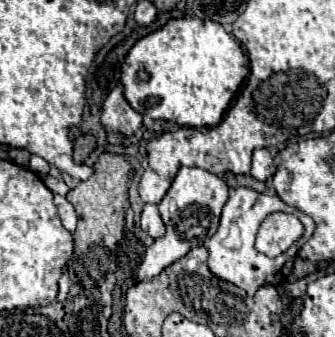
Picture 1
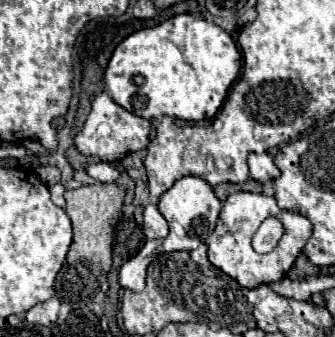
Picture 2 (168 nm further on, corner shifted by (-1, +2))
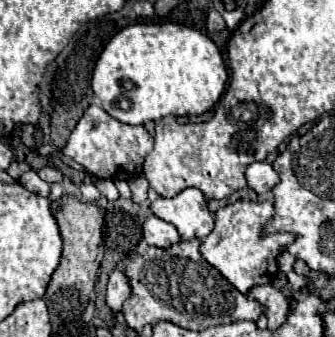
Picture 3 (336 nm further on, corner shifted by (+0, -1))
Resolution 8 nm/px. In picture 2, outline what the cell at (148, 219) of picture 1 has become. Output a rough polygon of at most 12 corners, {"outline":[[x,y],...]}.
{"outline":[[158,206],[144,208],[146,238],[166,238],[168,222]]}

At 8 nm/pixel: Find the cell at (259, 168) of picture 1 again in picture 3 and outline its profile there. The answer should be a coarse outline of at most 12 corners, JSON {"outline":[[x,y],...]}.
{"outline":[[251,163],[245,171],[249,187],[267,193],[279,183],[269,163]]}

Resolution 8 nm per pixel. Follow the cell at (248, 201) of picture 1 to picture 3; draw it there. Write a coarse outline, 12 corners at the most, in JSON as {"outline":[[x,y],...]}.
{"outline":[[235,201],[215,213],[203,259],[241,293],[271,283],[295,233],[261,239],[275,209]]}

